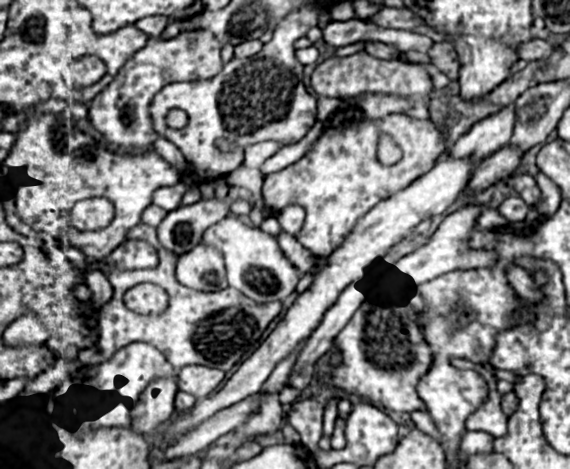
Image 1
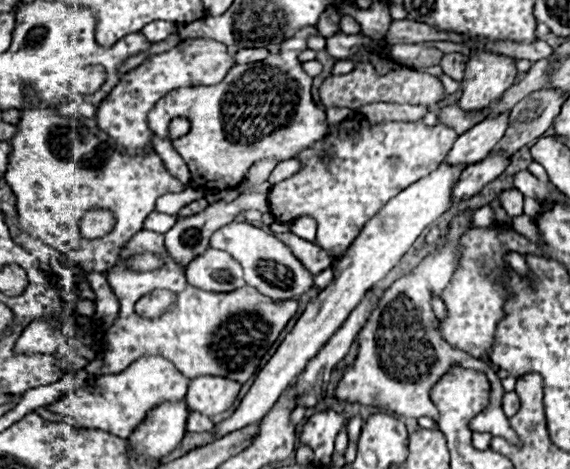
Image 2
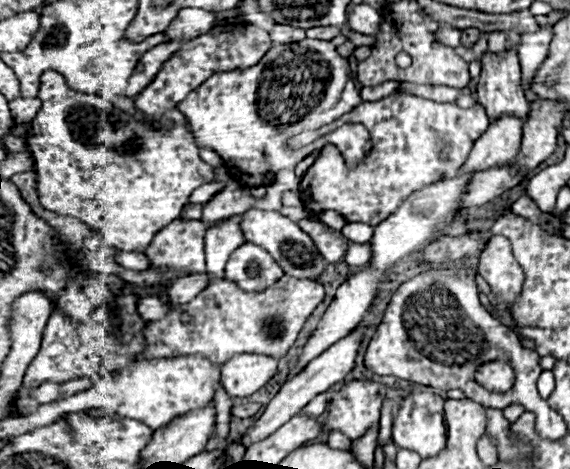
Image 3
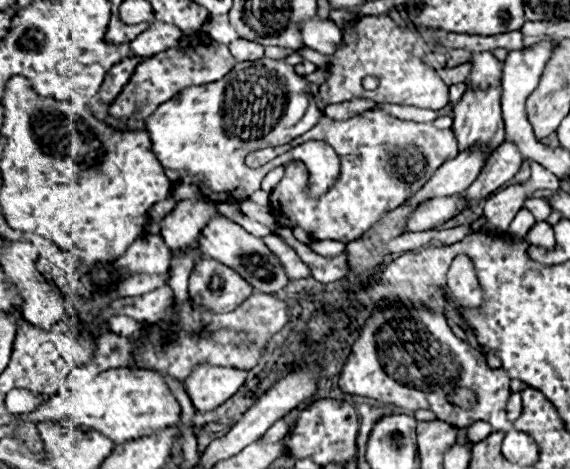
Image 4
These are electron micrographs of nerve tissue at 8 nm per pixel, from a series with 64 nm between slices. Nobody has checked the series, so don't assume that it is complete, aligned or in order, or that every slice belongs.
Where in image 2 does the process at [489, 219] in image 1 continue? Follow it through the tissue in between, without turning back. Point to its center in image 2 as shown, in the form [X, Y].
[484, 218]

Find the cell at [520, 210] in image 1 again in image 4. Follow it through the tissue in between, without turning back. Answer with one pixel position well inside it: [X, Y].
[524, 222]

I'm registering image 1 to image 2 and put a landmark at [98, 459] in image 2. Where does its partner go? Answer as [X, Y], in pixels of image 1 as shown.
[91, 449]

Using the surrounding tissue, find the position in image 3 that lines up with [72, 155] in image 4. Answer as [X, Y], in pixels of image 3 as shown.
[105, 141]

